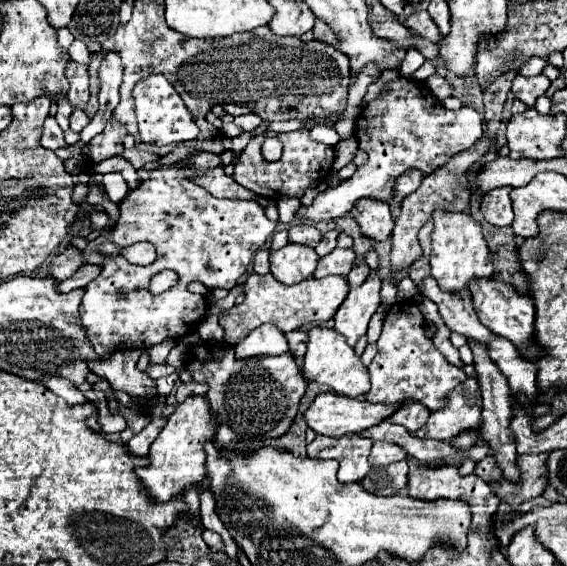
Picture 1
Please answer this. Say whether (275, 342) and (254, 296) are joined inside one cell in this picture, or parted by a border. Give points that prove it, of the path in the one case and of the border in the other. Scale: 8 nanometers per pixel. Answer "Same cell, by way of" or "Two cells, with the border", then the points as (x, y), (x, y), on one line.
Two cells, with the border (234, 346), (237, 346), (245, 339), (251, 331), (265, 323), (274, 323), (285, 333)

